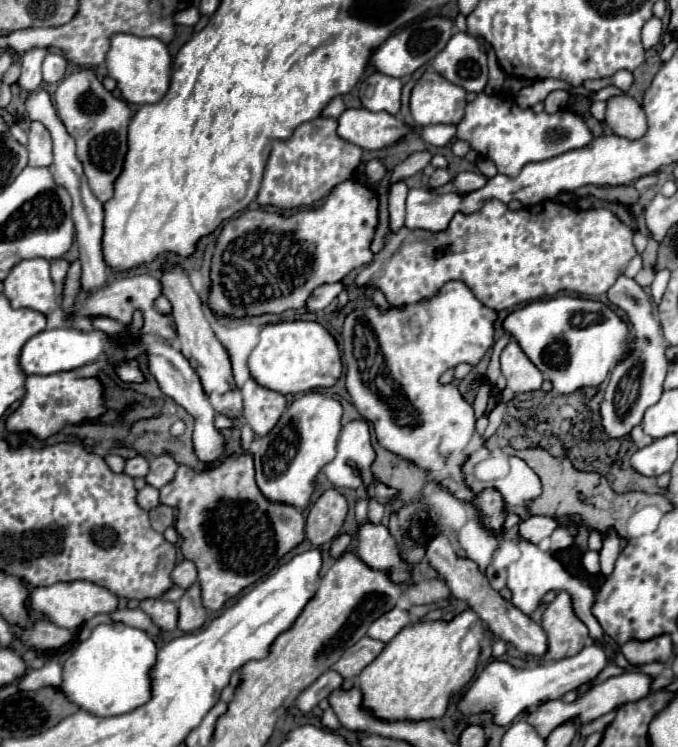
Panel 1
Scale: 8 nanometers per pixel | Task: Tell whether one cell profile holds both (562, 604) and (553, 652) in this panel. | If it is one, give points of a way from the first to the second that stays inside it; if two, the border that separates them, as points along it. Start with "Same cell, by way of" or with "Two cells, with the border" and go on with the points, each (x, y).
Same cell, by way of (554, 628)

